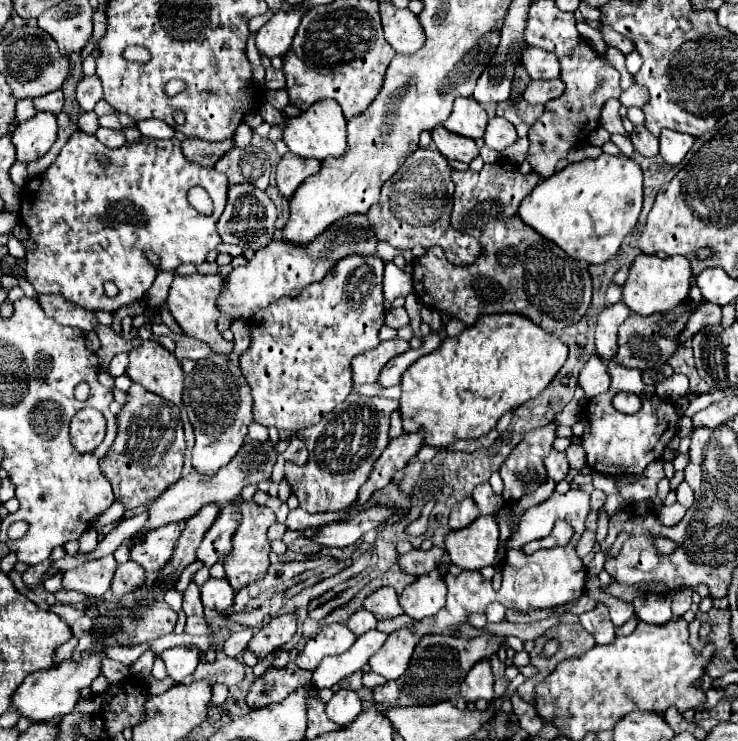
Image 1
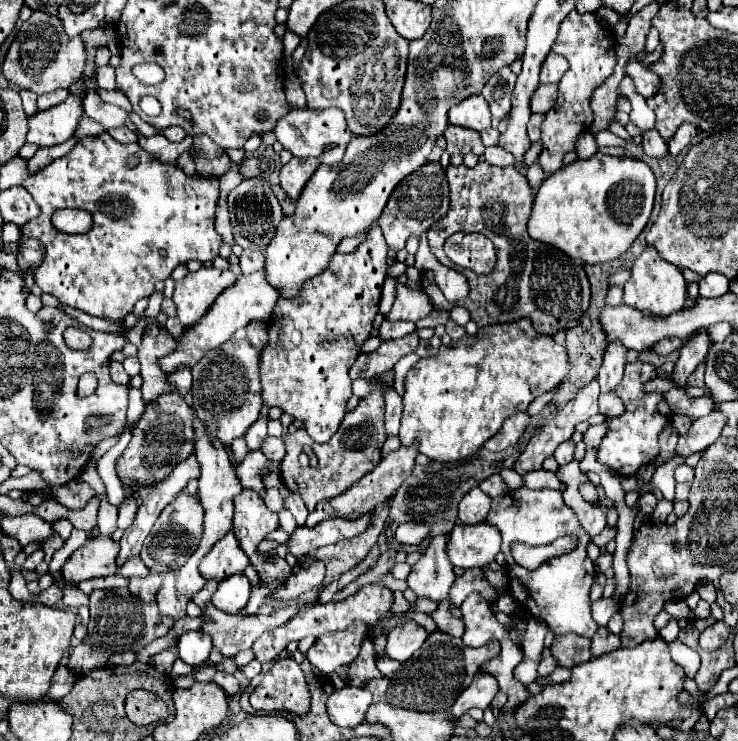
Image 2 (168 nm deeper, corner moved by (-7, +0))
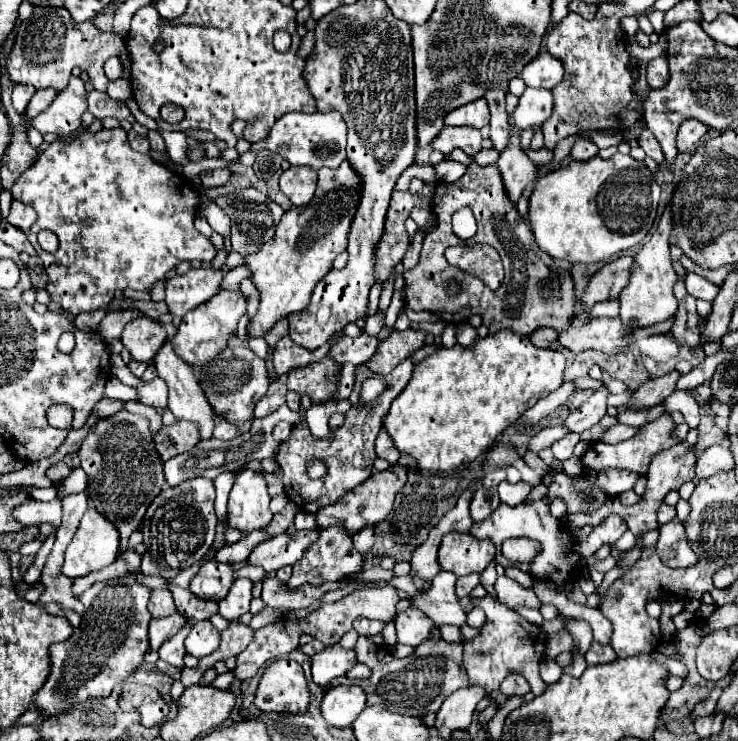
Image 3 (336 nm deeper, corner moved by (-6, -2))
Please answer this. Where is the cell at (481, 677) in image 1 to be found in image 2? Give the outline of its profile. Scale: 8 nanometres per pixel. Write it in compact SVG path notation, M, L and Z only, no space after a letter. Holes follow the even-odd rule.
M477 674L475 680L469 684L469 688L455 700L455 704L451 706L451 714L453 716L463 716L469 708L487 708L493 700L493 696L497 694L497 684L495 678L491 674Z

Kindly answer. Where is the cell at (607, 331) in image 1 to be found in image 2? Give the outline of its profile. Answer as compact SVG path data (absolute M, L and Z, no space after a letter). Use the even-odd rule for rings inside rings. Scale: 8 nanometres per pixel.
M609 344L605 358L603 358L601 372L597 376L597 382L601 384L603 394L613 392L613 388L621 382L625 364L627 364L627 352L623 352L623 348L619 348L619 344Z

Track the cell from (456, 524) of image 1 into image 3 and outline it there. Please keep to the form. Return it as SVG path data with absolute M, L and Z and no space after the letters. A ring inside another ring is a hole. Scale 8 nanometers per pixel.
M480 486L476 492L474 492L474 498L470 502L470 516L474 522L480 522L480 520L486 520L500 504L500 498L498 498L498 492L496 488L484 488Z

